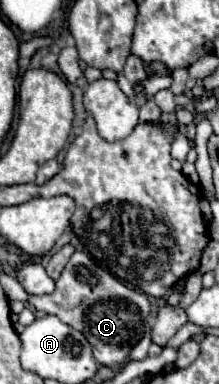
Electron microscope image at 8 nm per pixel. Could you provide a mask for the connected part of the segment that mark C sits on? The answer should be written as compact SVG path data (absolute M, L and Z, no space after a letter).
M86 252L72 254L64 272L56 280L52 294L28 294L26 302L30 302L38 312L54 314L64 324L80 330L90 342L96 362L108 368L120 368L128 360L130 350L142 340L150 316L148 296L124 286L118 278L102 270Z

